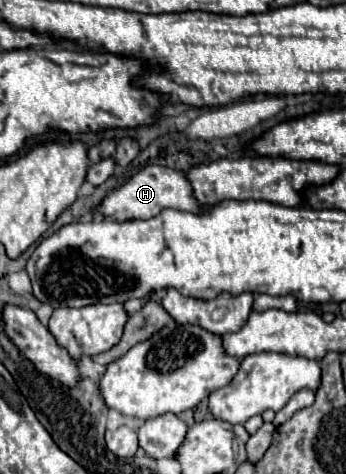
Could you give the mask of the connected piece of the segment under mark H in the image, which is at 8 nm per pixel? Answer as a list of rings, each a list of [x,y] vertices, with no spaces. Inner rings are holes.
[[[147,165],[133,177],[129,177],[123,185],[111,189],[97,205],[97,211],[103,217],[113,217],[117,221],[127,221],[127,219],[149,219],[155,217],[161,209],[181,209],[181,211],[195,211],[201,213],[199,203],[193,197],[191,185],[187,177],[181,171],[169,169],[169,167],[159,167],[159,165]]]

